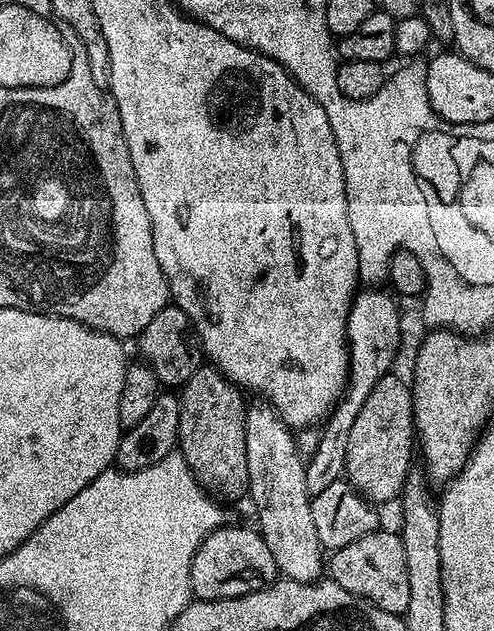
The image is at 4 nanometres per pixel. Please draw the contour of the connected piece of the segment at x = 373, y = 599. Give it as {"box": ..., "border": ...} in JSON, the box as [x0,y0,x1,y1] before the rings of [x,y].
{"box":[327,528,411,615],"border":[[[379,528],[367,536],[359,536],[347,548],[332,551],[327,558],[327,574],[339,588],[347,588],[360,598],[383,608],[383,612],[404,615],[407,604],[411,604],[411,587],[407,584],[407,556],[403,552],[400,533],[393,534]]]}

